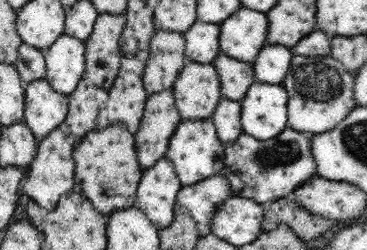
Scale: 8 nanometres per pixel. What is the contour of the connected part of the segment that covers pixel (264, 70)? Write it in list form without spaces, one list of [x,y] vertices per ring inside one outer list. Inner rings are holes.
[[[266,43],[253,63],[255,78],[260,82],[272,85],[283,84],[293,55],[289,47]]]

